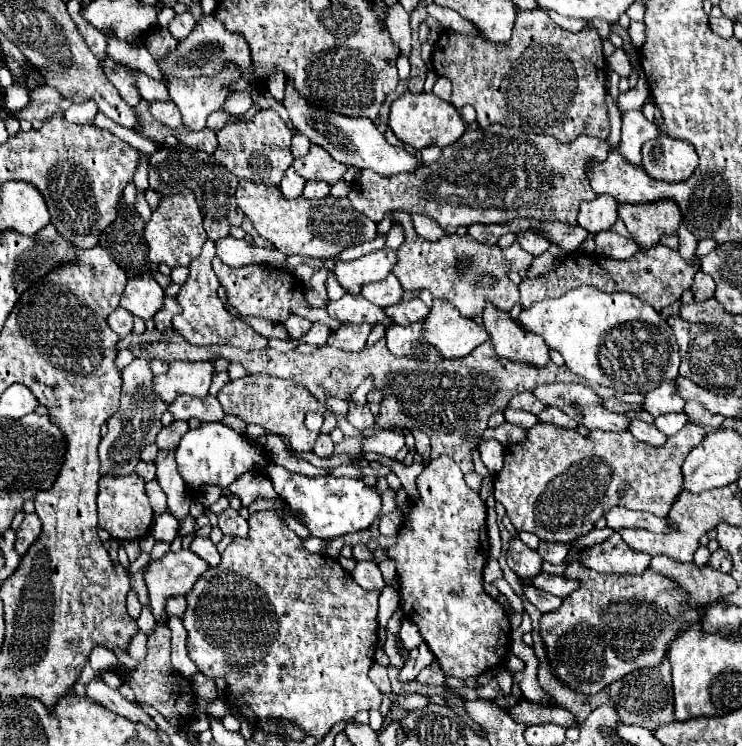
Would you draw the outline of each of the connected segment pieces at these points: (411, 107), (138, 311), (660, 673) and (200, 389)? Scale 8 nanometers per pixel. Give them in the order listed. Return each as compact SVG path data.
M408 90L392 102L388 126L404 144L414 146L416 150L422 150L426 146L446 148L446 146L454 144L466 130L466 124L462 122L458 110L450 102L444 102L442 98L438 98L432 92L412 94Z
M152 276L130 278L120 306L126 308L130 314L140 316L142 320L148 320L156 314L156 310L160 310L160 306L164 306L164 290Z
M662 662L658 668L644 668L640 672L632 672L622 680L608 686L614 708L620 712L622 722L632 726L642 726L646 730L656 730L656 726L666 726L676 722L674 718L674 702L672 702L672 682L670 682L670 664Z
M172 362L170 370L154 378L154 390L164 402L174 402L180 394L204 398L214 376L212 362Z

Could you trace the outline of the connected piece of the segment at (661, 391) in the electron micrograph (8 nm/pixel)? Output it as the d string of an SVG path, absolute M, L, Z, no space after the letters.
M662 382L656 390L646 394L646 402L644 408L650 416L660 416L660 414L678 414L684 410L684 400L680 398L680 394L676 394L676 382Z

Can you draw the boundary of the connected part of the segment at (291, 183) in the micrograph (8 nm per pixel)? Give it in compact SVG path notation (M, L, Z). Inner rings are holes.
M288 168L280 182L280 190L286 198L298 198L304 190L304 184L306 184L306 180L300 178L300 174L296 174L292 168Z

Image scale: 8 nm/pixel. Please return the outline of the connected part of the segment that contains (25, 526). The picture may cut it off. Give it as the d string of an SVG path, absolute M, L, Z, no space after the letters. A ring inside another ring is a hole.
M26 514L20 530L16 532L16 542L18 542L16 544L16 552L20 556L24 556L26 550L36 542L36 538L40 536L40 532L42 532L42 524L40 524L38 514Z

